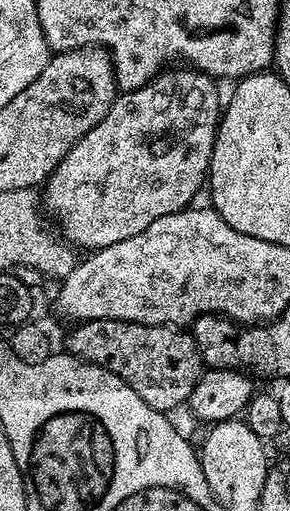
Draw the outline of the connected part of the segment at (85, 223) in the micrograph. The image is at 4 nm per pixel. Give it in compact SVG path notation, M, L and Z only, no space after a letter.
M164 69L141 89L116 94L109 113L78 139L53 169L41 187L41 203L46 214L59 222L58 234L72 247L90 253L117 241L137 237L157 217L185 211L196 202L195 194L204 190L211 169L215 132L221 118L220 84L204 71Z

